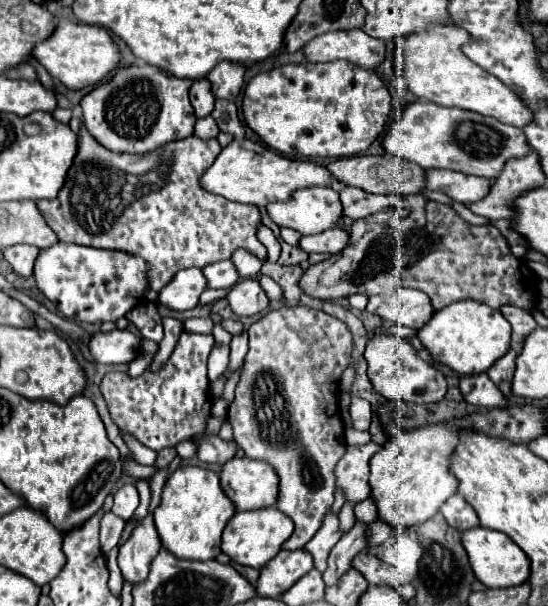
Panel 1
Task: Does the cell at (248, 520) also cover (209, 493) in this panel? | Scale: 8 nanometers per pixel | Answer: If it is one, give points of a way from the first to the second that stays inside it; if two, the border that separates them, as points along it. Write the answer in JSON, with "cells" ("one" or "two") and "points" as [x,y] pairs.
{"cells":"two","points":[[222,552],[223,529],[236,511]]}

